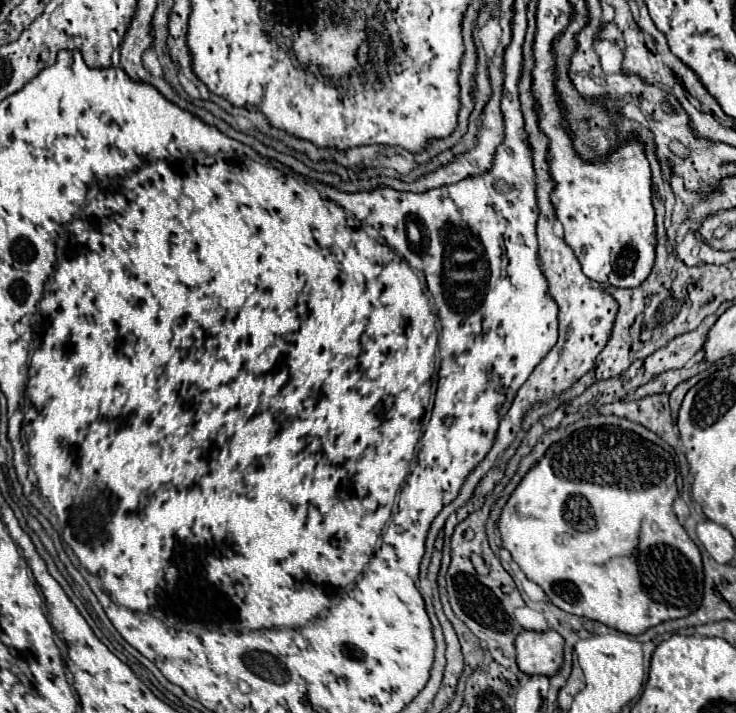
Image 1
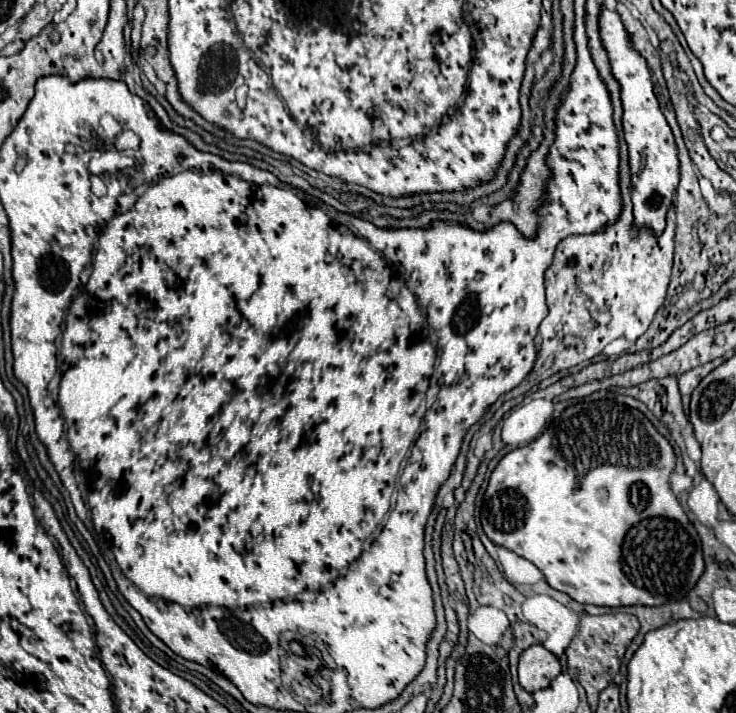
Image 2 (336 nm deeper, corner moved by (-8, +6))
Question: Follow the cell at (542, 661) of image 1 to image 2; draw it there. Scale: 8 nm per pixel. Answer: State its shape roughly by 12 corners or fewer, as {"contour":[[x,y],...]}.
{"contour":[[542,644],[520,654],[518,678],[526,692],[550,686],[560,660]]}

